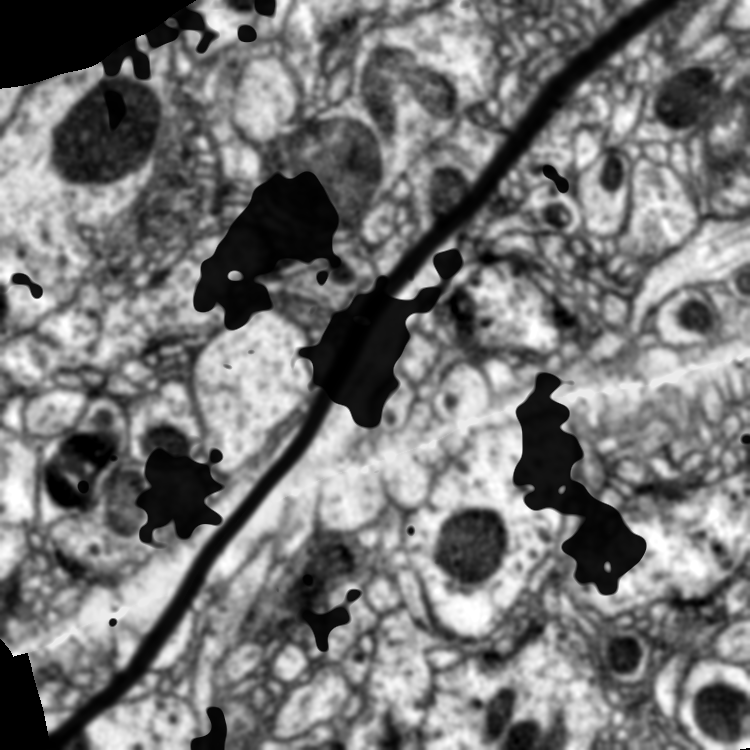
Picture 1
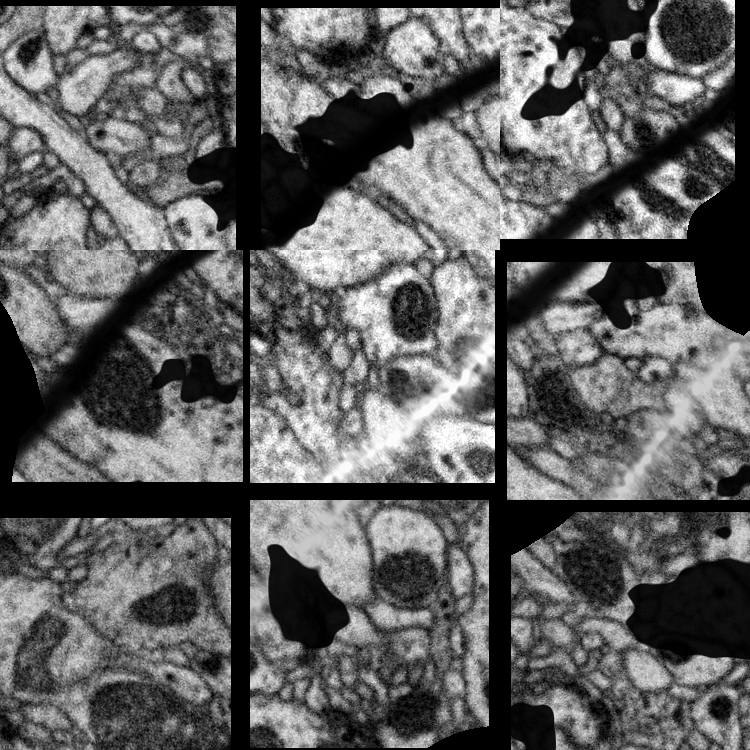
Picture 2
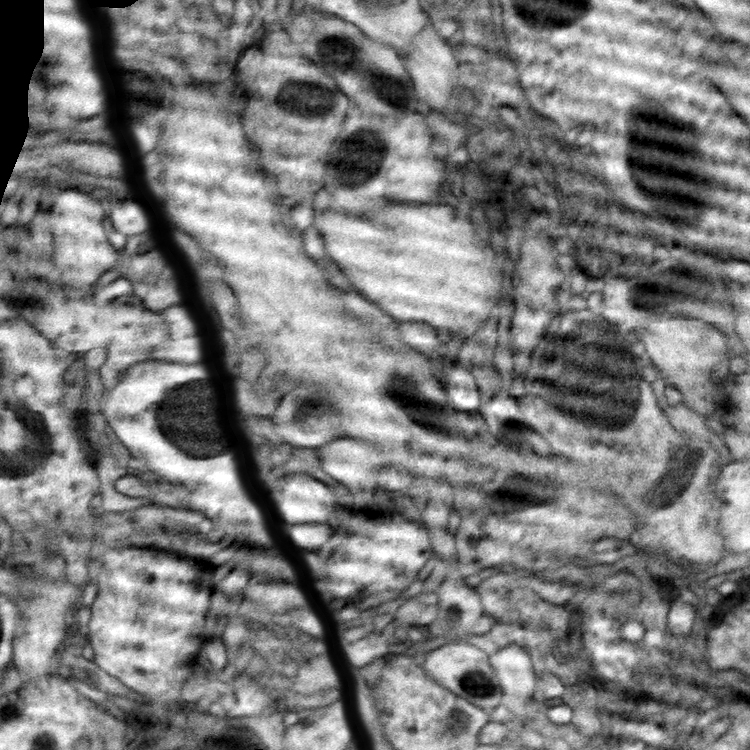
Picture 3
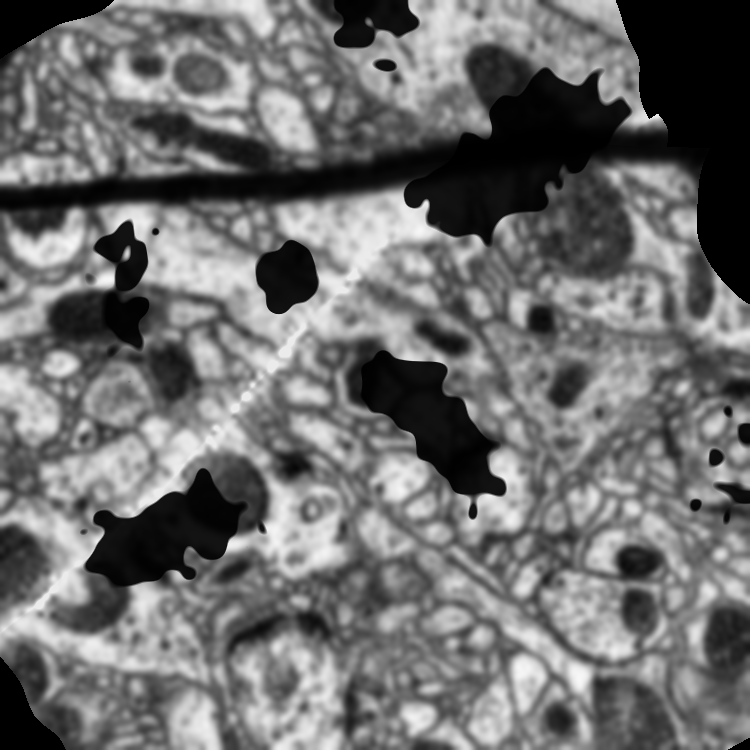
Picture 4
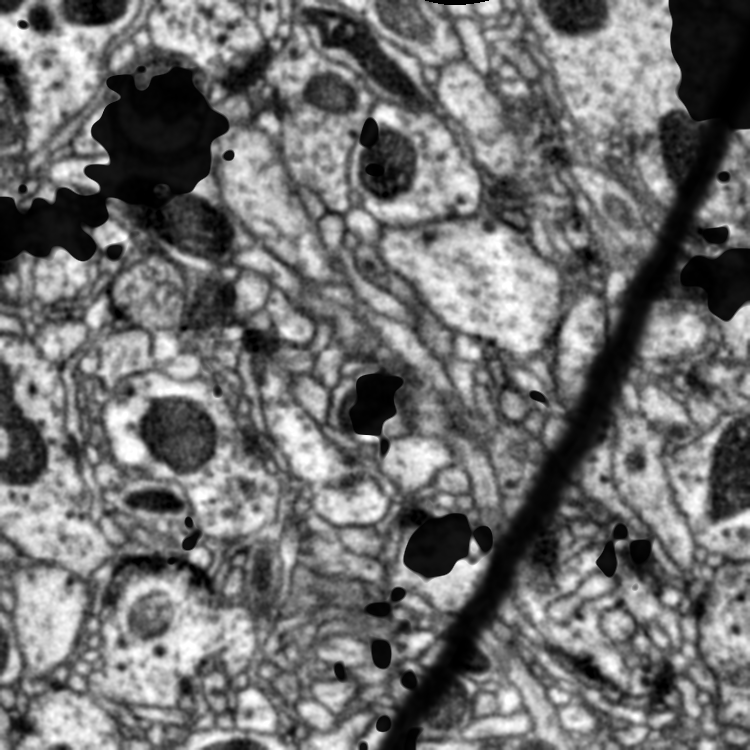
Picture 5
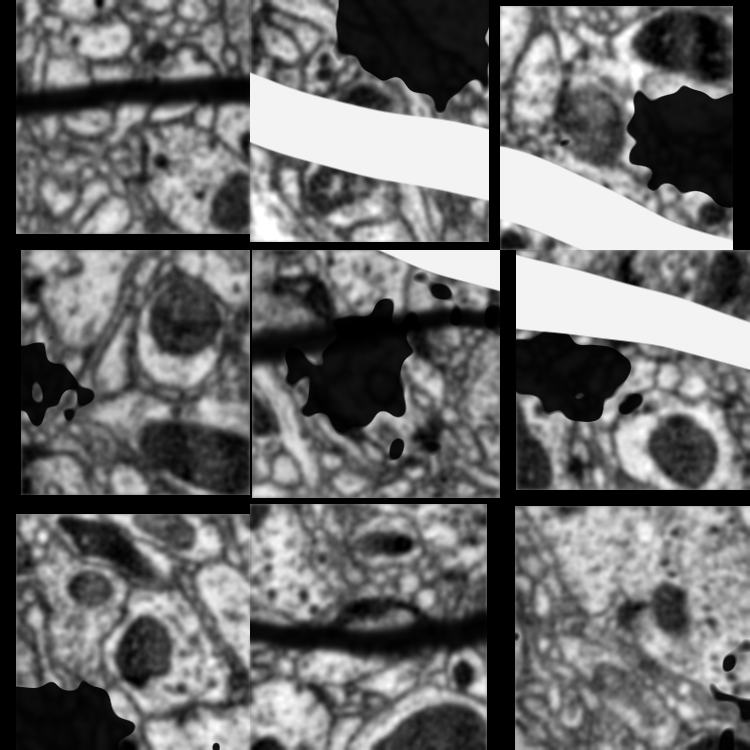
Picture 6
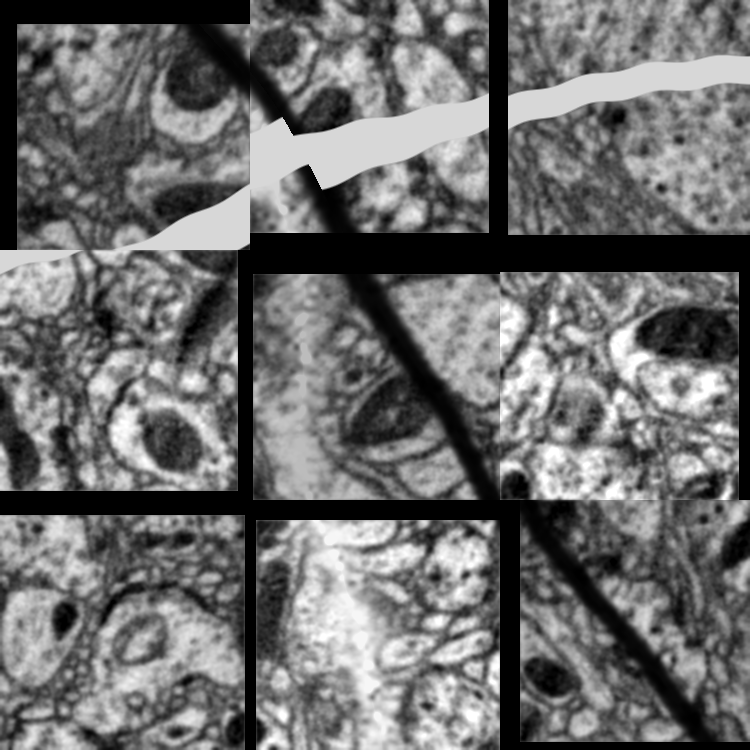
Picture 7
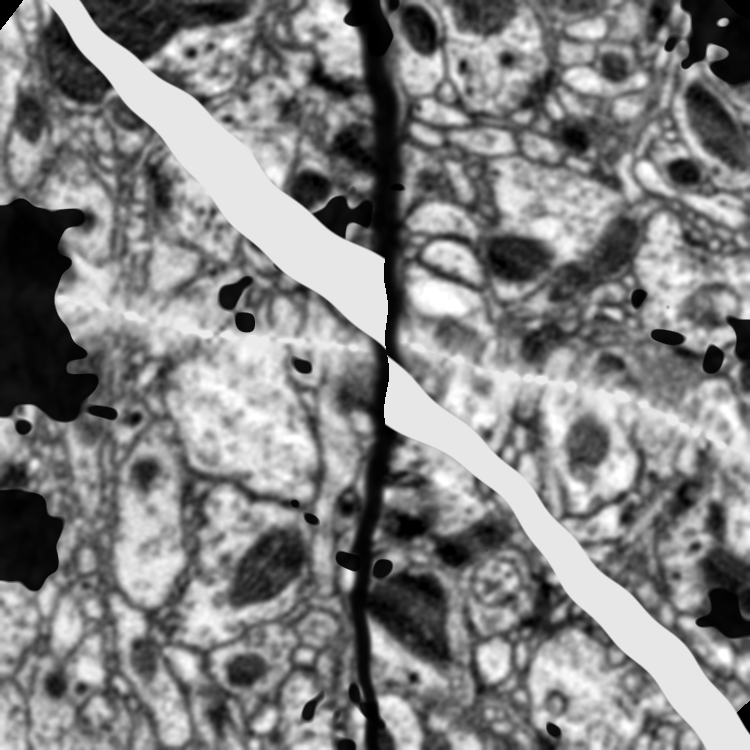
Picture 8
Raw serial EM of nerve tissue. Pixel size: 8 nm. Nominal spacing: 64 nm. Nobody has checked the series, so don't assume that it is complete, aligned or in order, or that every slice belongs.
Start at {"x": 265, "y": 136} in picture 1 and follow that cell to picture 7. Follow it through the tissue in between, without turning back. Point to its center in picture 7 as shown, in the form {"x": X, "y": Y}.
{"x": 700, "y": 393}

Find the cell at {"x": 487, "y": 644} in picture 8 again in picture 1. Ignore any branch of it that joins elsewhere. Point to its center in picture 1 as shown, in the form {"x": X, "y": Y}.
{"x": 286, "y": 665}

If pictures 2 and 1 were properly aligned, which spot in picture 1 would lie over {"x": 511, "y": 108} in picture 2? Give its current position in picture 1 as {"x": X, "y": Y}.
{"x": 651, "y": 525}

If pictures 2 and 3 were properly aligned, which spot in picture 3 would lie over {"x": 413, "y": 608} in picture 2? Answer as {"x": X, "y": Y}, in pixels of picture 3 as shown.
{"x": 132, "y": 61}

